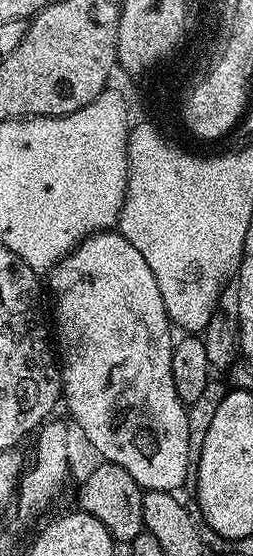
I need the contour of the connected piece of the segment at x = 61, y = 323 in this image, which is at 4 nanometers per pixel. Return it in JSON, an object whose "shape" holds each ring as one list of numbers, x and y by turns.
{"shape":[[108,229,94,235,88,235,79,246,72,249,70,255,66,255,56,267,51,268,49,278,51,278,51,295,55,298,55,331,53,327,53,335,54,338,55,335,59,338,57,351,61,356,62,402,64,404,67,402,67,407,71,410,76,425,83,430,84,437,91,442,91,447,99,454,100,460,121,465,121,469,125,469,125,473,129,473,129,477,133,477,133,481,137,481,137,485,144,491,178,492,180,490,178,487,186,479,188,482,189,471,187,475,187,470,189,470,189,464,185,458,184,428,182,426,167,427,166,409,155,407,155,311,157,315,157,292,153,269,149,269,145,257,141,257,141,253,137,253,137,249,133,249,133,245,129,245,129,241,125,241,125,237,119,234,118,230]]}

